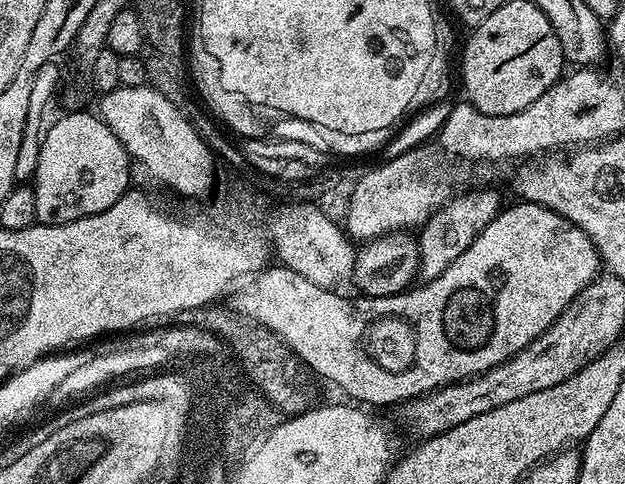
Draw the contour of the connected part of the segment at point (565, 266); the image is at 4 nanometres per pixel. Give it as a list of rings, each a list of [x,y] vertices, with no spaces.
[[[521,201],[516,204],[510,209],[509,206],[502,208],[497,217],[491,219],[491,223],[487,223],[487,227],[471,243],[471,247],[467,247],[467,251],[463,251],[463,255],[455,258],[445,268],[443,275],[439,275],[434,281],[424,282],[420,286],[422,289],[409,287],[404,292],[391,294],[389,297],[368,297],[364,295],[340,297],[337,291],[319,287],[315,283],[311,283],[311,279],[303,279],[303,275],[299,275],[295,271],[284,267],[276,267],[277,269],[265,267],[241,283],[246,283],[246,285],[238,284],[232,290],[231,299],[241,310],[253,313],[265,323],[273,324],[273,329],[278,329],[281,332],[281,337],[289,337],[289,342],[292,345],[297,345],[297,353],[305,356],[305,363],[311,363],[314,367],[321,369],[322,375],[333,375],[340,385],[345,385],[345,390],[348,393],[359,394],[359,402],[366,406],[391,405],[395,401],[404,403],[410,399],[419,398],[424,393],[432,393],[433,390],[441,388],[442,385],[467,381],[471,377],[486,373],[488,369],[499,363],[509,361],[516,353],[523,351],[523,347],[527,347],[536,337],[547,332],[559,319],[559,315],[563,315],[565,308],[602,272],[603,262],[601,256],[597,254],[597,248],[593,246],[586,233],[579,231],[579,227],[575,227],[575,223],[563,219],[563,215],[559,215],[547,207],[536,205],[530,201]]]

